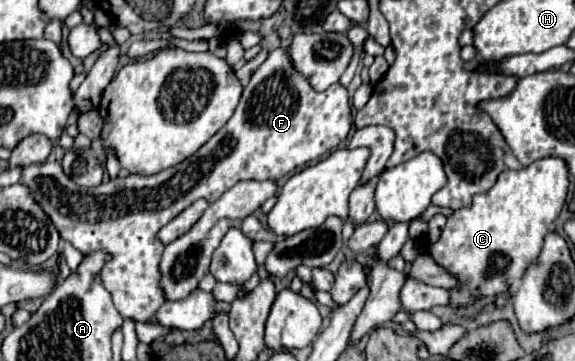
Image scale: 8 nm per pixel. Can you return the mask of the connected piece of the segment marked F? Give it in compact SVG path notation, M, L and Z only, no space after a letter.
M276 48L274 52L270 52L270 56L264 60L264 64L252 74L248 86L246 86L244 92L242 92L240 104L238 104L238 108L234 110L234 116L232 116L198 152L194 152L190 158L186 158L186 160L180 162L178 166L166 168L166 170L162 170L162 172L158 172L158 174L152 174L152 176L142 176L142 174L130 174L130 176L126 176L126 178L120 178L120 176L118 176L118 178L114 178L114 180L110 180L110 182L102 182L100 186L84 188L84 186L74 184L74 182L62 172L62 166L60 166L58 162L44 162L44 164L38 164L38 166L26 166L26 168L22 170L22 182L24 182L26 186L30 186L30 192L34 194L34 198L38 198L38 204L46 210L46 214L50 214L50 220L54 222L56 230L60 232L60 236L62 236L64 240L72 242L82 254L88 254L88 252L94 252L94 250L104 250L104 252L110 252L110 254L112 254L112 260L110 260L110 262L104 266L104 270L102 270L102 284L104 284L104 288L112 294L114 306L118 308L118 312L120 312L122 316L130 316L130 318L134 318L134 320L138 320L138 322L148 322L148 320L154 316L154 312L166 302L166 298L164 298L164 294L162 294L162 290L160 290L160 286L158 286L158 262L160 262L164 244L158 242L158 238L156 238L156 232L158 232L164 224L168 224L174 216L178 216L182 210L186 210L192 202L196 202L196 200L200 200L200 198L204 198L208 204L216 202L226 190L230 190L230 188L232 188L236 182L240 182L240 180L280 180L282 176L294 172L296 168L302 168L304 164L308 164L308 162L312 162L312 160L318 160L318 158L324 156L326 152L334 150L342 140L346 140L346 136L348 136L348 132L350 132L350 126L352 126L352 110L350 110L350 104L348 104L348 92L346 92L346 88L340 86L340 84L334 84L334 86L330 86L330 88L324 90L324 92L316 92L316 90L310 86L308 78L302 76L302 74L294 68L288 50L286 50L286 48Z

